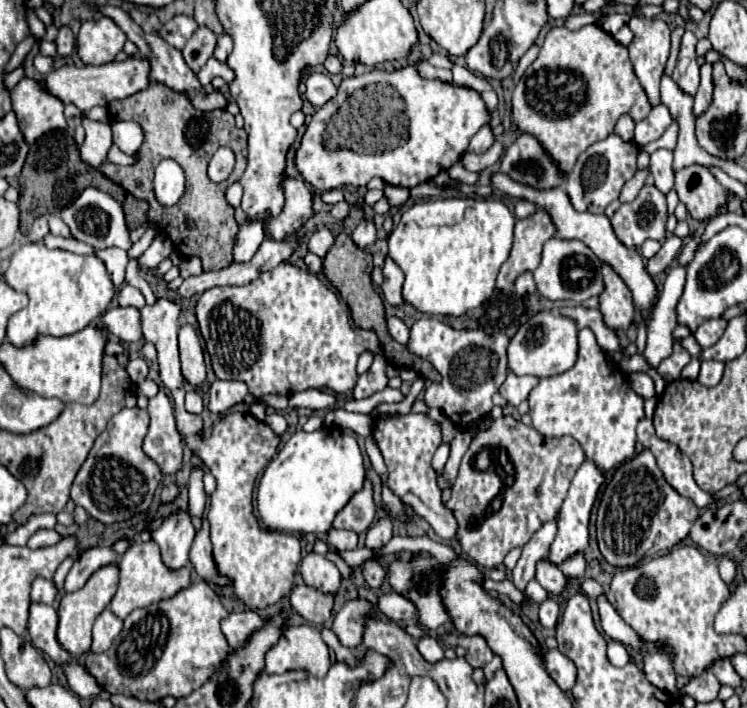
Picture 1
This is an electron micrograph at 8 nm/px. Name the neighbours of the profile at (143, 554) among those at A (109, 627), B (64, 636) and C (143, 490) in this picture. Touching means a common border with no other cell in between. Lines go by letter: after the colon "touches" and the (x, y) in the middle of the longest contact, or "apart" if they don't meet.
A: touches (114, 615)
B: touches (116, 585)
C: apart

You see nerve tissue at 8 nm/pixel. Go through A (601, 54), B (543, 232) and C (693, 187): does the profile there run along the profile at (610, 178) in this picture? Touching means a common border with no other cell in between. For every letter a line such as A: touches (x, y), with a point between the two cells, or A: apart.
A: touches (585, 149)
B: apart
C: apart

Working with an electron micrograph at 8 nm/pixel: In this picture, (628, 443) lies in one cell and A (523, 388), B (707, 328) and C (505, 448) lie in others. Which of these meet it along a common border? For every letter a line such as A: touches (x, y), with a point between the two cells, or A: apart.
A: touches (532, 389)
B: apart
C: touches (562, 435)

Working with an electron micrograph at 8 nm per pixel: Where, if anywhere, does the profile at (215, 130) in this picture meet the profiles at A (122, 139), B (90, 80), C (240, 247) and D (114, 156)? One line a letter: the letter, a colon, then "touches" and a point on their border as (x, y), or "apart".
A: touches (139, 125)
B: touches (131, 94)
C: touches (234, 242)
D: touches (121, 165)

